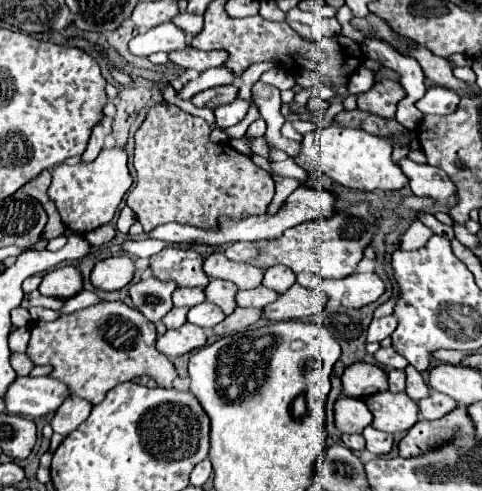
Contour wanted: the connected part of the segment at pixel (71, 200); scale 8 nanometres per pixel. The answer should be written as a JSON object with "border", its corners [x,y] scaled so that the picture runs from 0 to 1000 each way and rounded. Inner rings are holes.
{"border":[[[214,301],[193,330],[131,330],[114,338],[106,354],[110,371],[102,379],[102,403],[114,411],[135,460],[160,477],[176,477],[230,452],[251,403],[276,375],[259,301]]]}

